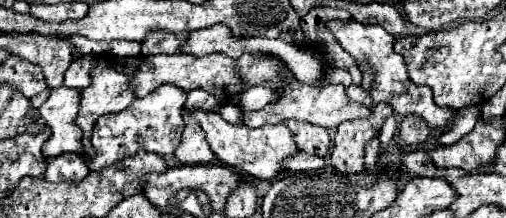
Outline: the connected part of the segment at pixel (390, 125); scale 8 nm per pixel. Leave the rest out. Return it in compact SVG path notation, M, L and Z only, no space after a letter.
M392 116L386 118L386 122L384 122L384 126L382 126L382 132L380 132L380 148L382 148L382 150L386 151L397 129L396 120L394 120Z

